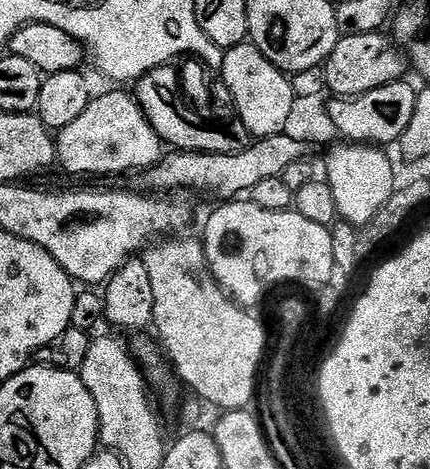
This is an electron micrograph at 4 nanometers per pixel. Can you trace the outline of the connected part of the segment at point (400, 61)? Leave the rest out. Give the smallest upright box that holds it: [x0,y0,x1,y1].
[322,31,408,97]

